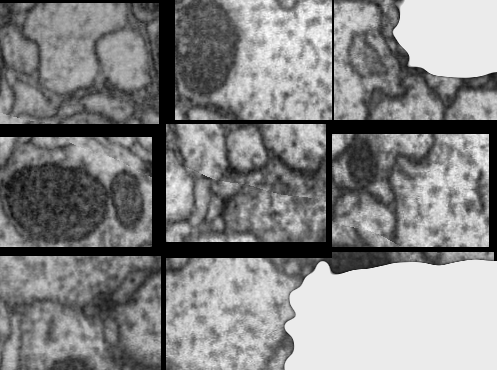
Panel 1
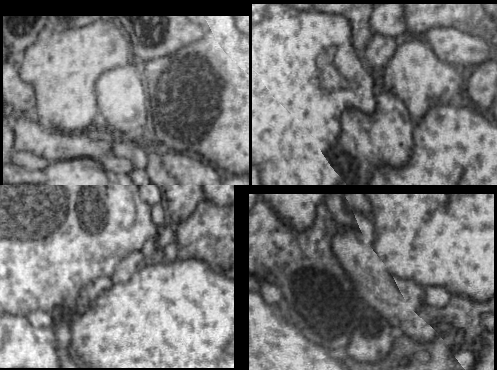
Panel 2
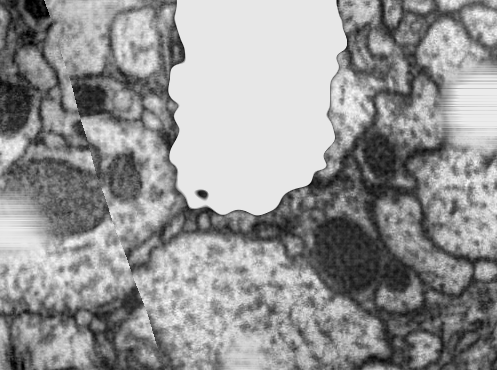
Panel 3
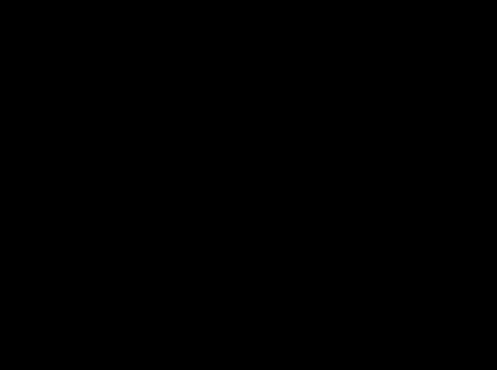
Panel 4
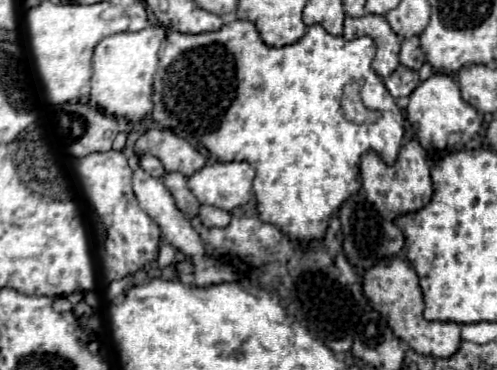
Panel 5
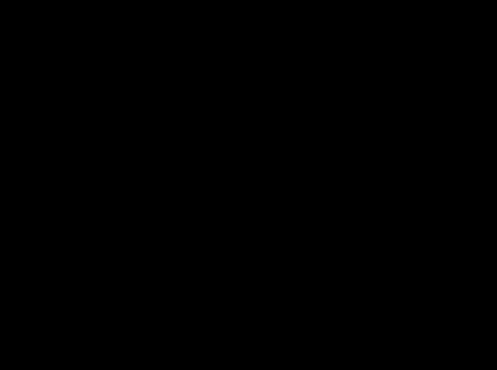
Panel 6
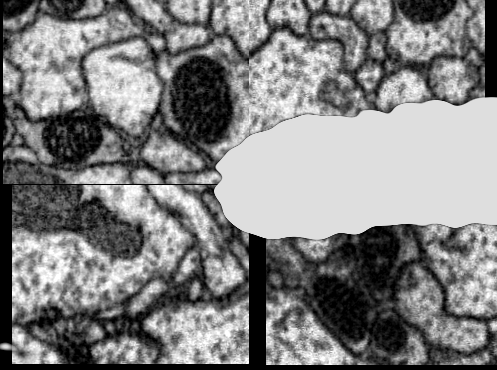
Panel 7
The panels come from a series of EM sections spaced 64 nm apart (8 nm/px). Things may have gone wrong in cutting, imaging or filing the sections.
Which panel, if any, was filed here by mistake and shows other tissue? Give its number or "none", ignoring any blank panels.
none

